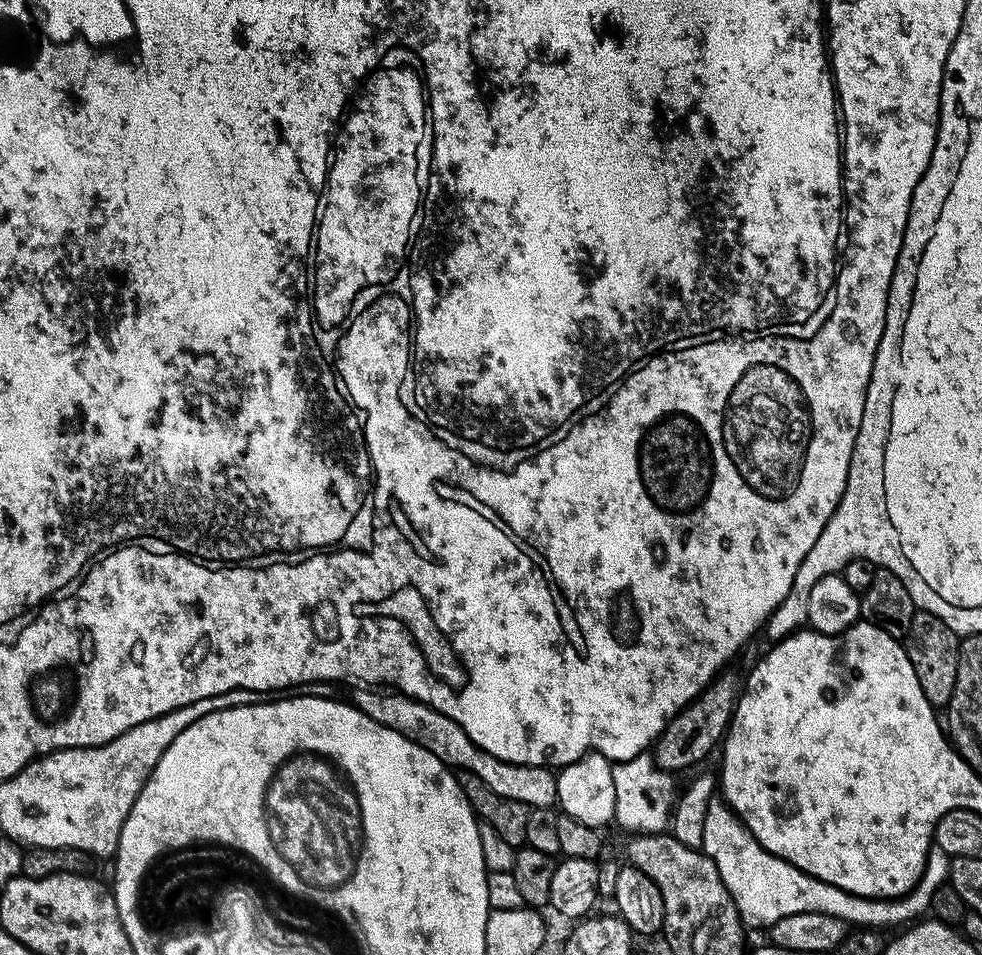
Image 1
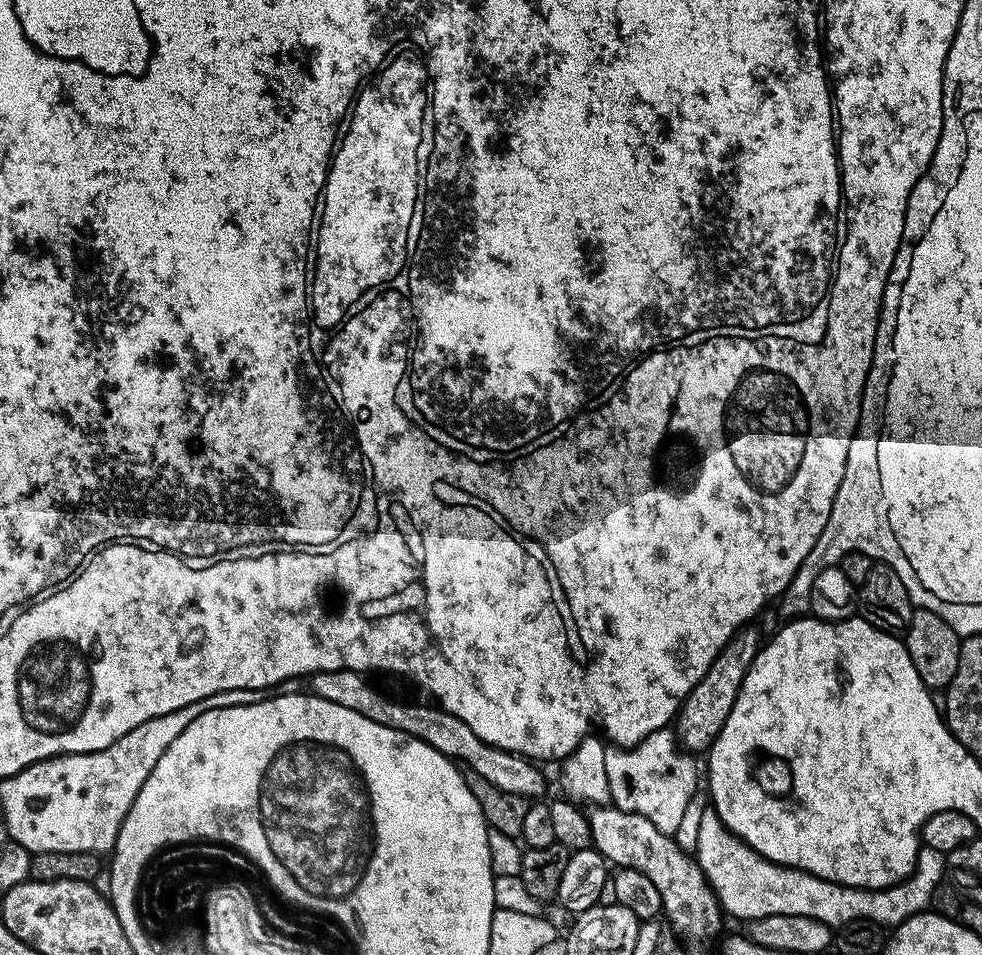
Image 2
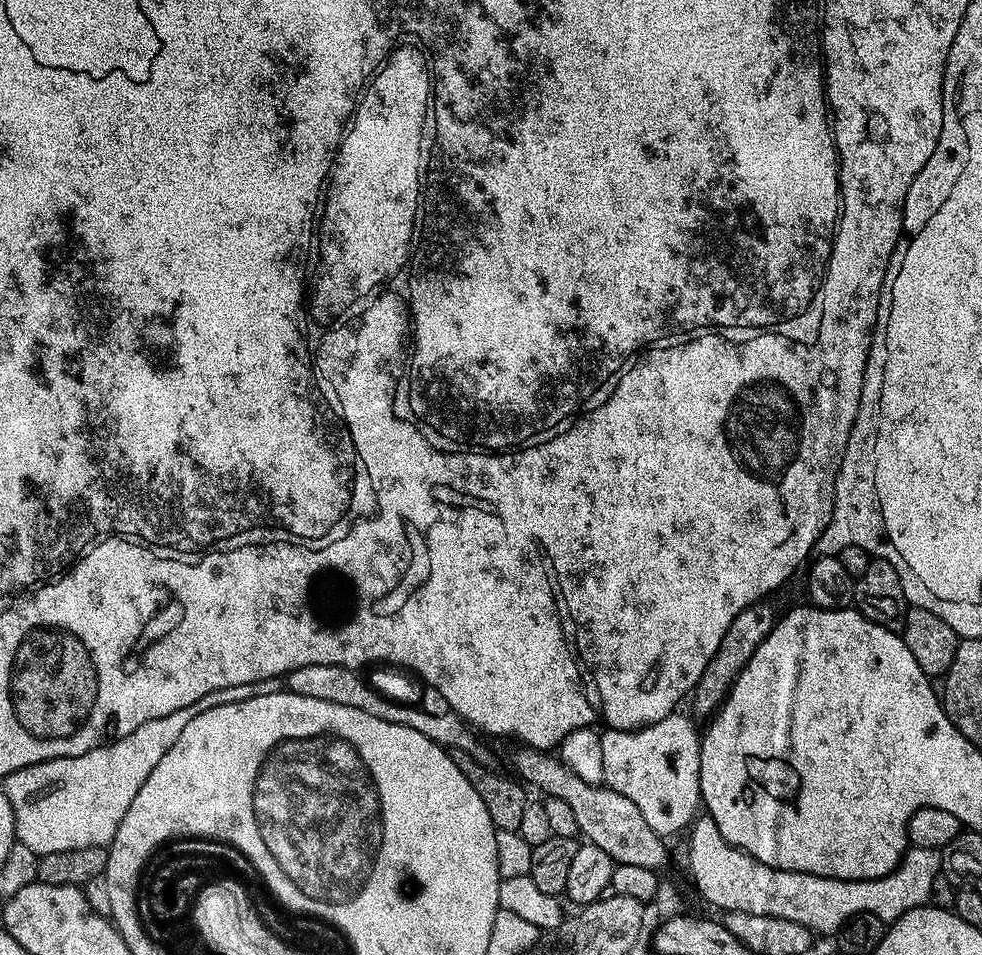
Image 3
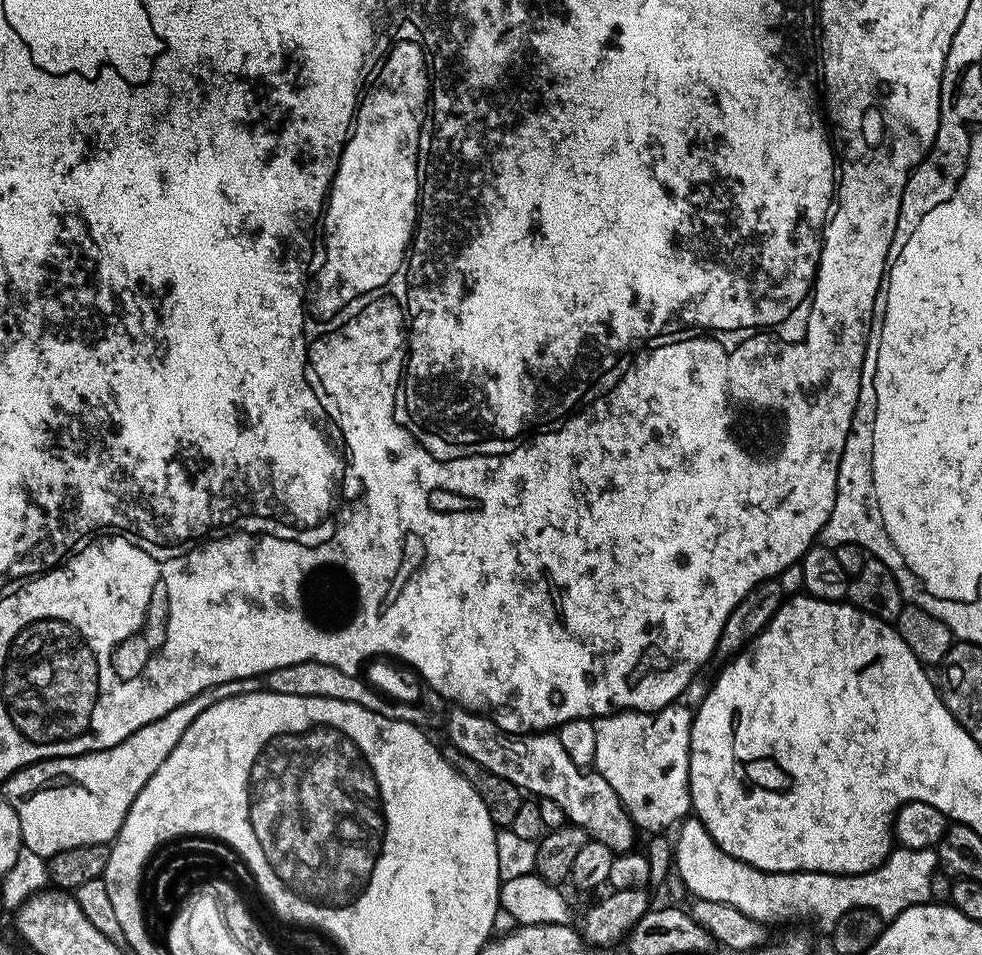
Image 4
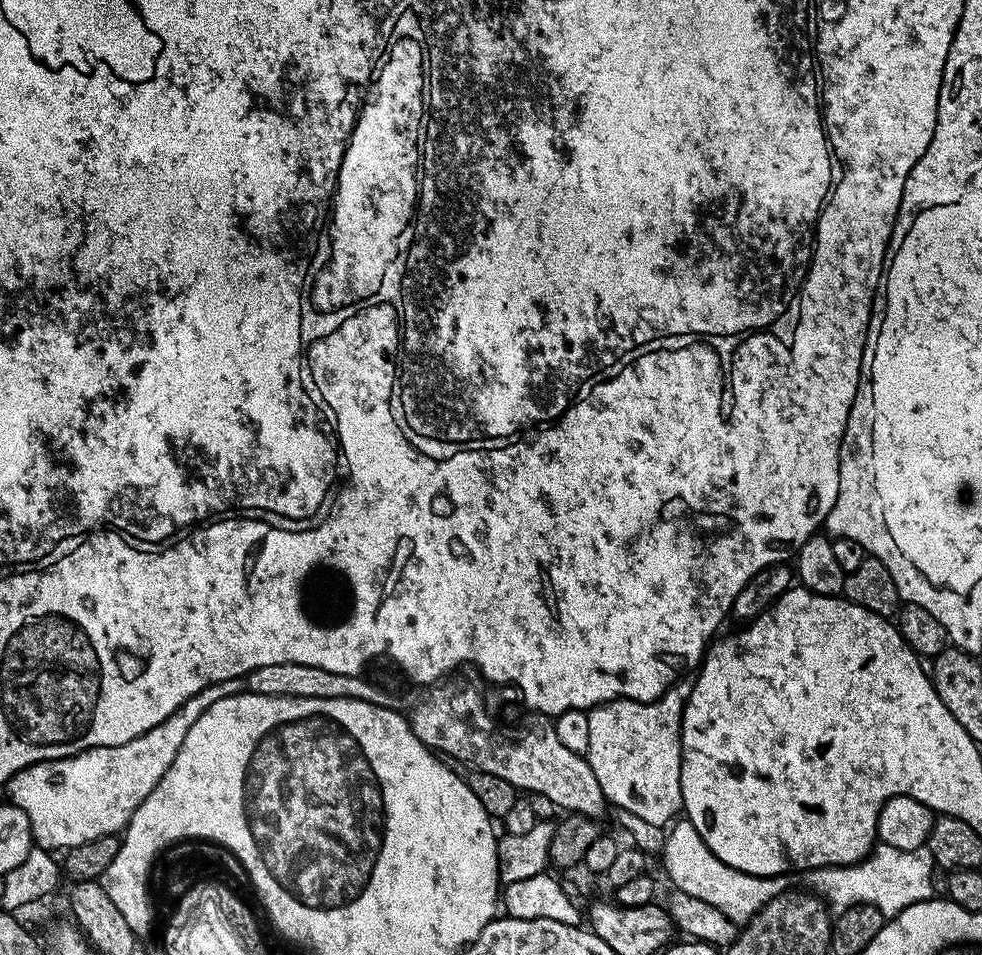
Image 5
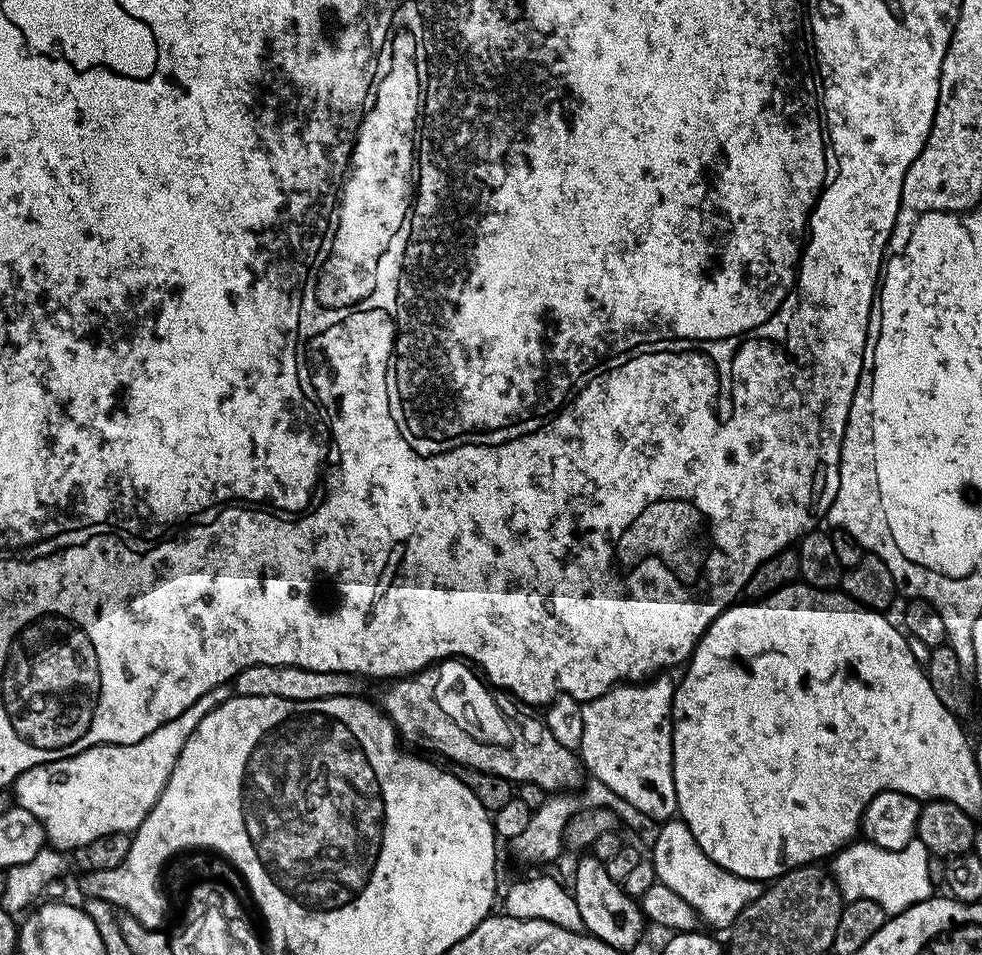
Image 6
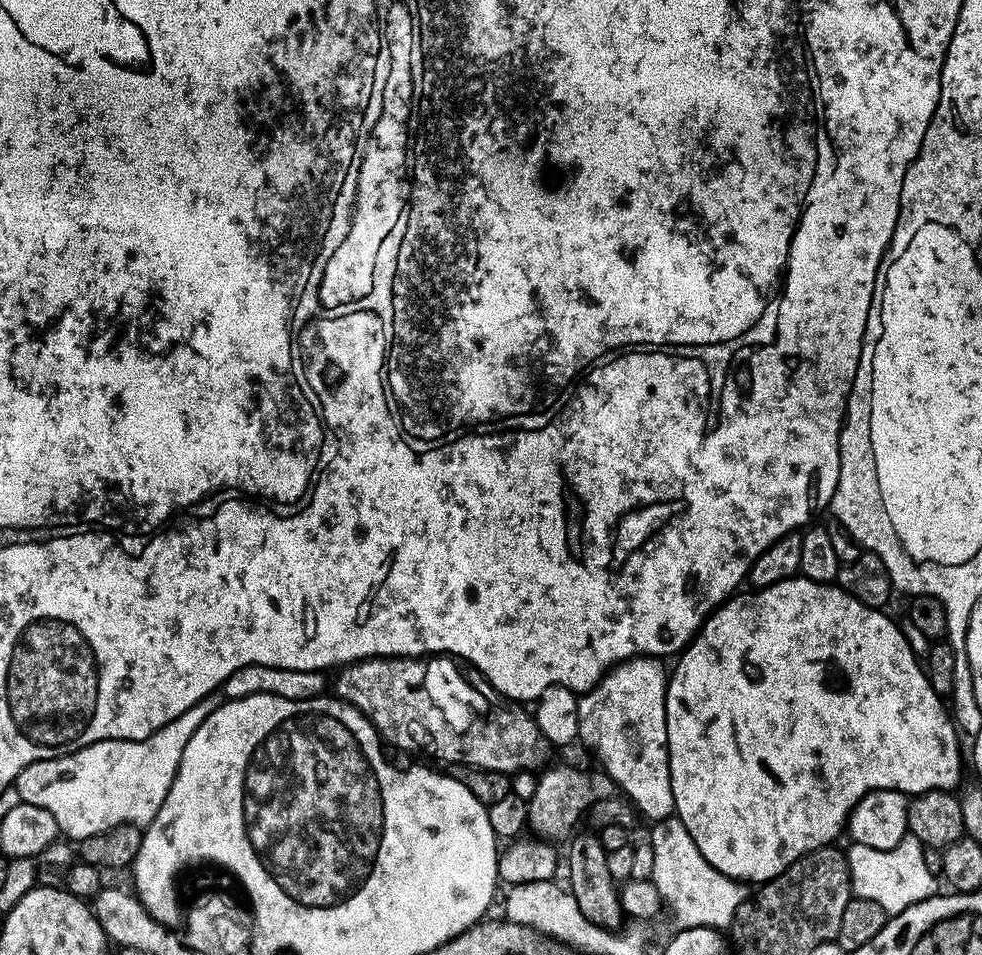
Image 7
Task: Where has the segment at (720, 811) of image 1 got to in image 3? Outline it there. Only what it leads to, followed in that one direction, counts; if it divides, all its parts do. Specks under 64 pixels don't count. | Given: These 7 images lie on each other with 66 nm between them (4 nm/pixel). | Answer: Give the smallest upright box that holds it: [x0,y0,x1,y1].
[688,814,942,934]

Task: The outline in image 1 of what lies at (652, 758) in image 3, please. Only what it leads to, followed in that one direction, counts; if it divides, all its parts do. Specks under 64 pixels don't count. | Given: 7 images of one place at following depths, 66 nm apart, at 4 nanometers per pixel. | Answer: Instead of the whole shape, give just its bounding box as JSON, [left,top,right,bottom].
[613,754,677,835]

